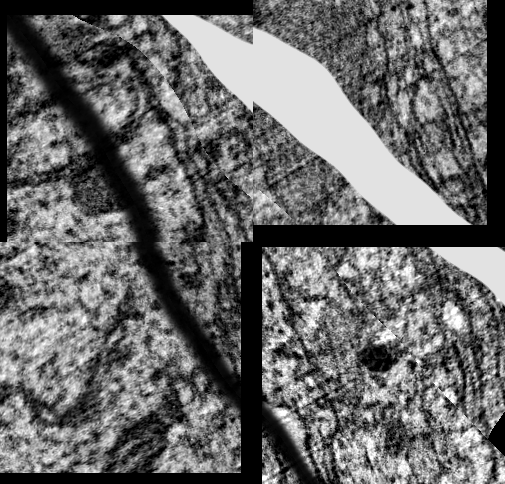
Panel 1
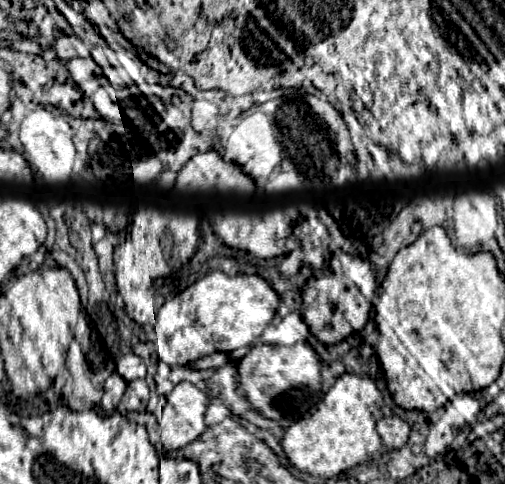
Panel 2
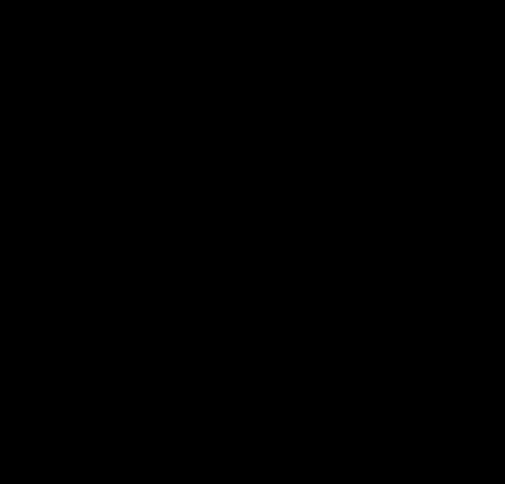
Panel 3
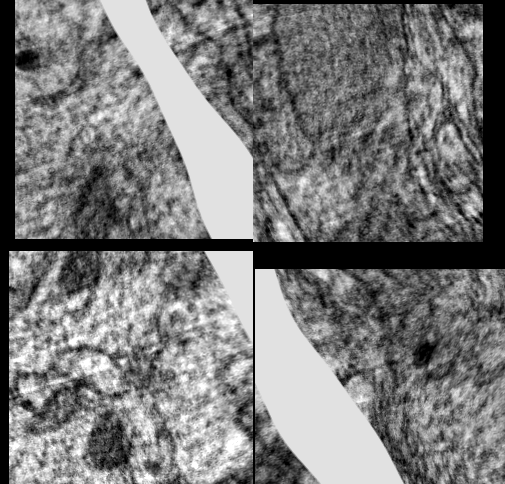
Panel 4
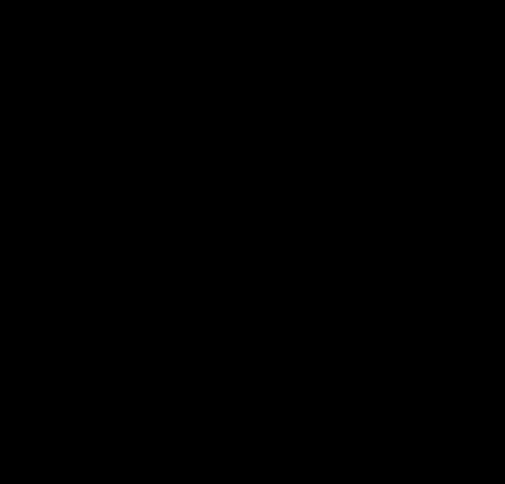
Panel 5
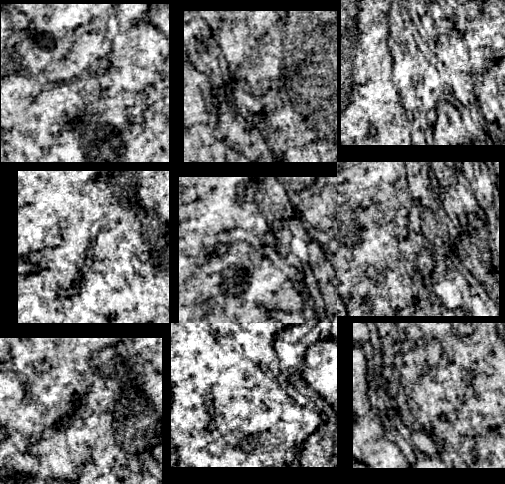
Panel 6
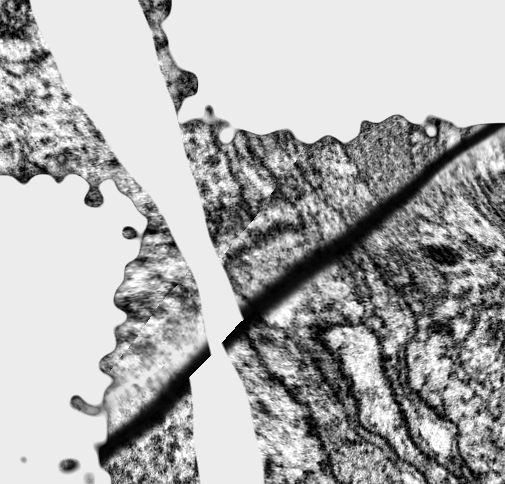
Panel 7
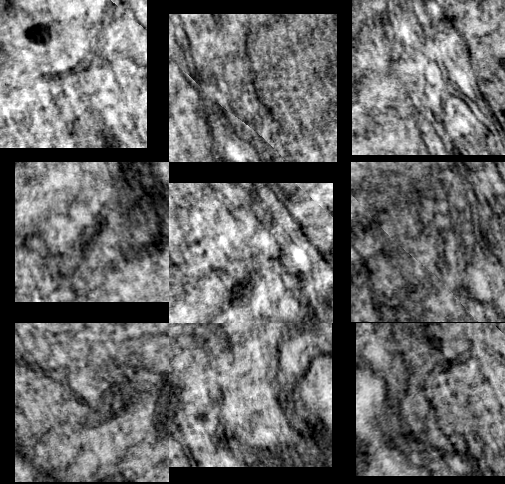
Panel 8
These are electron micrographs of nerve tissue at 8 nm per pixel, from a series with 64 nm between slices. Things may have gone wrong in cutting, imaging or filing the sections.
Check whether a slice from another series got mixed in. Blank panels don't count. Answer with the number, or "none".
2

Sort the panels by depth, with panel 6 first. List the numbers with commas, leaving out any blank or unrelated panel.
6, 8, 4, 7, 1

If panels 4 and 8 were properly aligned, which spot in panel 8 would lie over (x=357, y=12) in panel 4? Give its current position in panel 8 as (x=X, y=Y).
(x=321, y=28)

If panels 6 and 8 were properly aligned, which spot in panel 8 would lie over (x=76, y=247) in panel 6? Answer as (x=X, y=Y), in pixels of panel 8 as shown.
(x=83, y=230)

